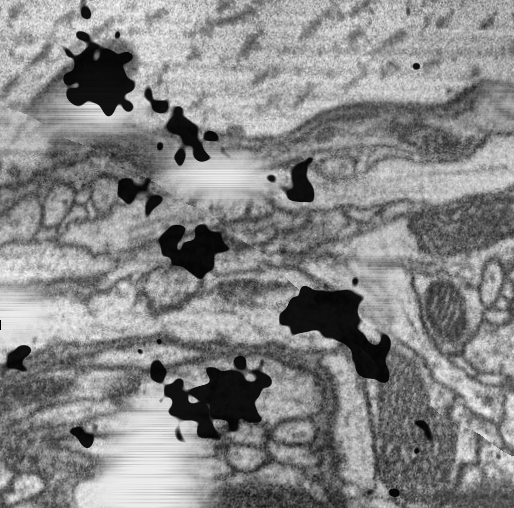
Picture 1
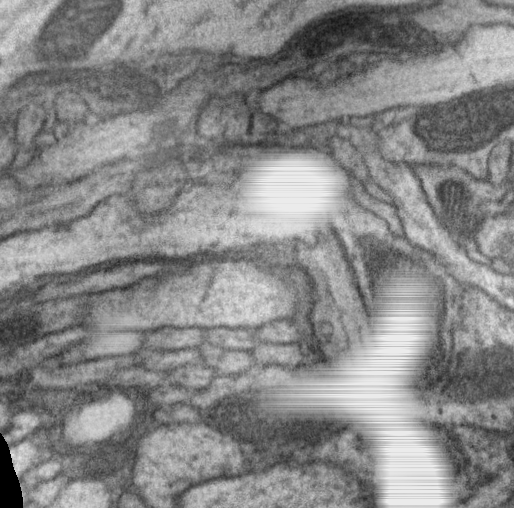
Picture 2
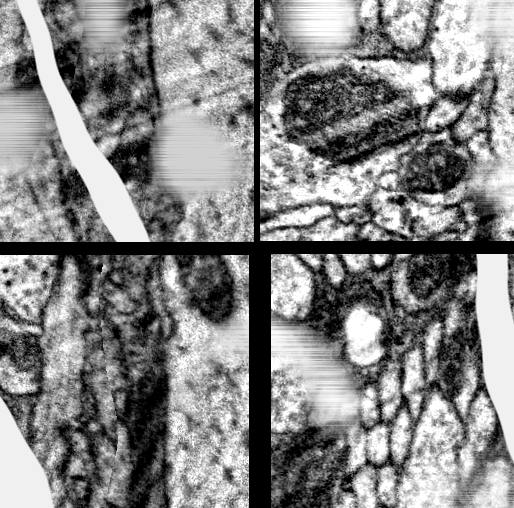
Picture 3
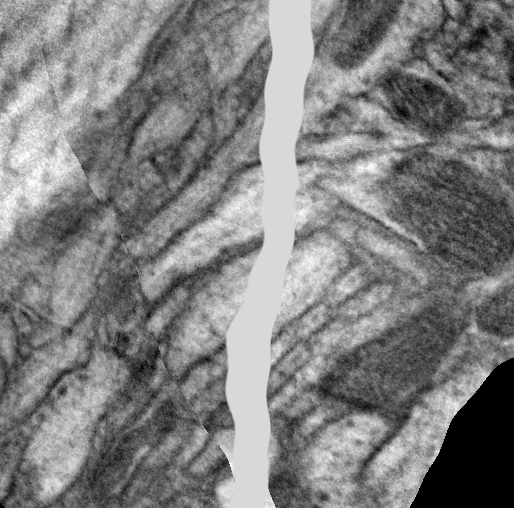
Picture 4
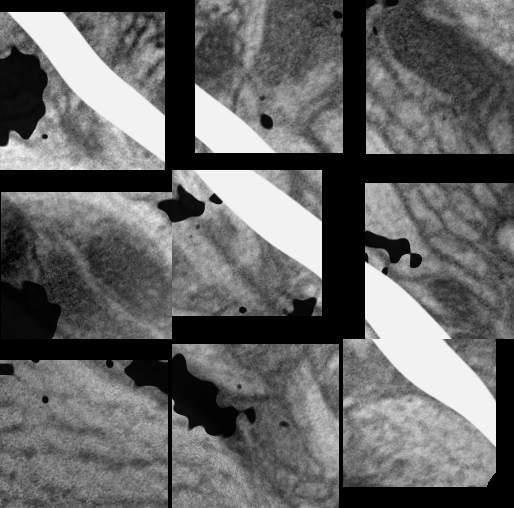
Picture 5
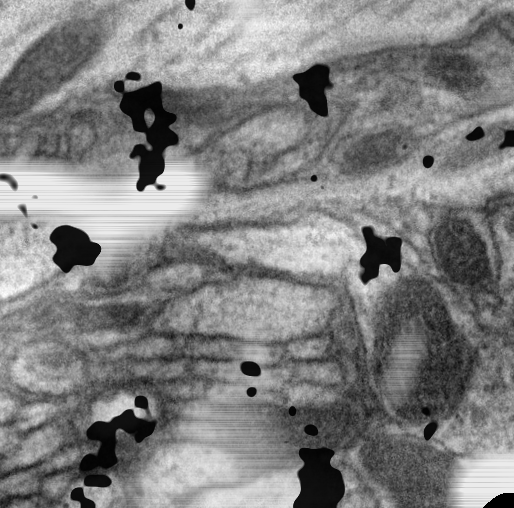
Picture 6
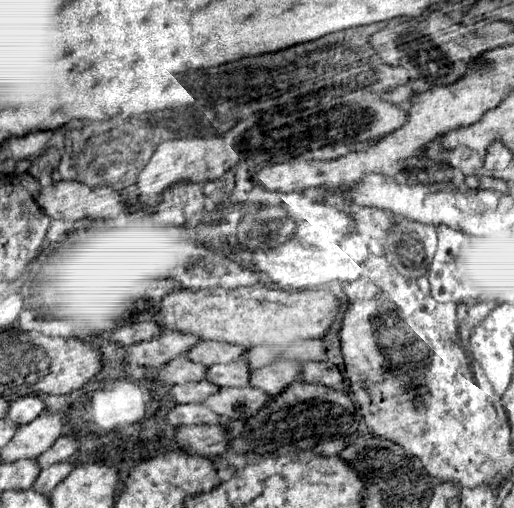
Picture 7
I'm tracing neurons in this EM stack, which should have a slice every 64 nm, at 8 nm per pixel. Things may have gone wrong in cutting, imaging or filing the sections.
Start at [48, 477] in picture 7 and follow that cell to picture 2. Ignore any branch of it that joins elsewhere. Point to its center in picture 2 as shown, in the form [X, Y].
[40, 496]

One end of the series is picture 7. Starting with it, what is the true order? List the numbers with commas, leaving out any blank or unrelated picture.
7, 5, 3, 6, 4, 1, 2

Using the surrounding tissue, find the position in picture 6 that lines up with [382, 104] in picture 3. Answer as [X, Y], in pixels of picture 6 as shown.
[409, 321]

